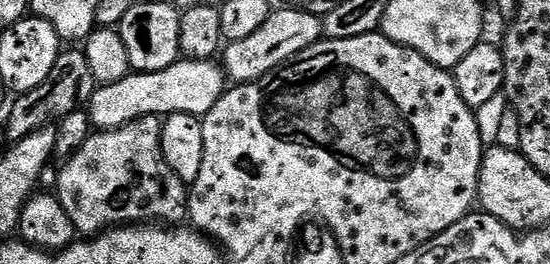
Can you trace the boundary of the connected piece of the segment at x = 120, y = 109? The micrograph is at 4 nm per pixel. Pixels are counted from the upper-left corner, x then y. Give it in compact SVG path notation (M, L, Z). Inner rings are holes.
M180 59L174 61L169 67L165 67L165 71L153 71L152 73L137 73L132 71L128 73L125 79L121 79L117 83L99 85L96 88L95 94L85 106L87 117L91 120L92 126L99 131L120 129L122 125L128 125L142 117L157 117L162 119L169 116L170 113L188 113L202 119L222 99L225 92L223 81L225 82L225 74L214 60L188 61Z

